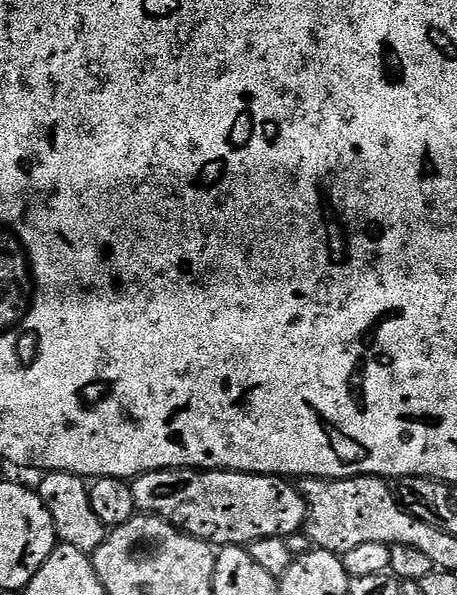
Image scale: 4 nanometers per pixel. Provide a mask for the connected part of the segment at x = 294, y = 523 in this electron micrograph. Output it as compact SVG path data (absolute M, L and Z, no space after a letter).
M166 468L162 472L143 472L131 485L141 513L161 516L174 527L213 546L247 546L262 538L286 538L301 531L308 519L304 495L295 483L282 476Z

